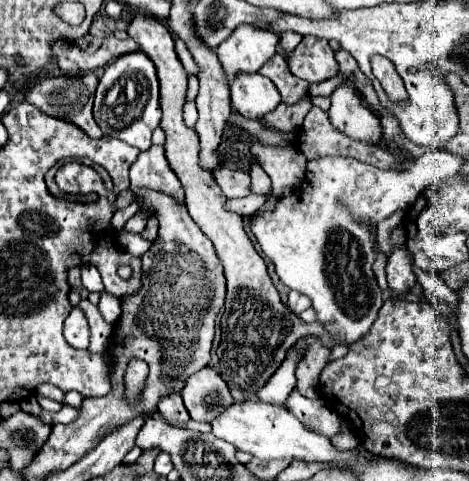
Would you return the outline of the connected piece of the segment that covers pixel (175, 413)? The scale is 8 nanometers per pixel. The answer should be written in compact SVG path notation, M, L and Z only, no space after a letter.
M170 395L170 397L164 397L160 401L160 407L158 407L160 415L164 421L168 423L188 423L192 421L184 403L182 403L182 397L180 395Z

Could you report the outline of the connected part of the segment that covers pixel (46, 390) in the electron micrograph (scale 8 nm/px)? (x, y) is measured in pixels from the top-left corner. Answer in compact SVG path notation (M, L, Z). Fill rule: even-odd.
M44 383L44 385L40 385L38 389L36 389L36 393L40 393L40 395L44 395L44 397L50 397L50 399L58 399L60 403L64 403L64 393L58 389L58 387L52 387L52 385L48 385L48 383Z

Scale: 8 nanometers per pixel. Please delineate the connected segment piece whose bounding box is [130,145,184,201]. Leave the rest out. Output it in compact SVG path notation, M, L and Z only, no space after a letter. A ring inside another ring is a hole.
M150 145L148 151L140 153L136 163L130 167L130 187L154 187L156 191L172 193L176 199L184 201L182 185L172 173L162 145Z

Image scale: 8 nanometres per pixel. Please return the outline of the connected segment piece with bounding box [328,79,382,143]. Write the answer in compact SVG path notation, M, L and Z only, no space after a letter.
M344 79L342 85L334 89L330 95L330 121L338 131L344 131L352 139L382 143L382 131L378 125L378 117L362 105L362 97L356 87Z

